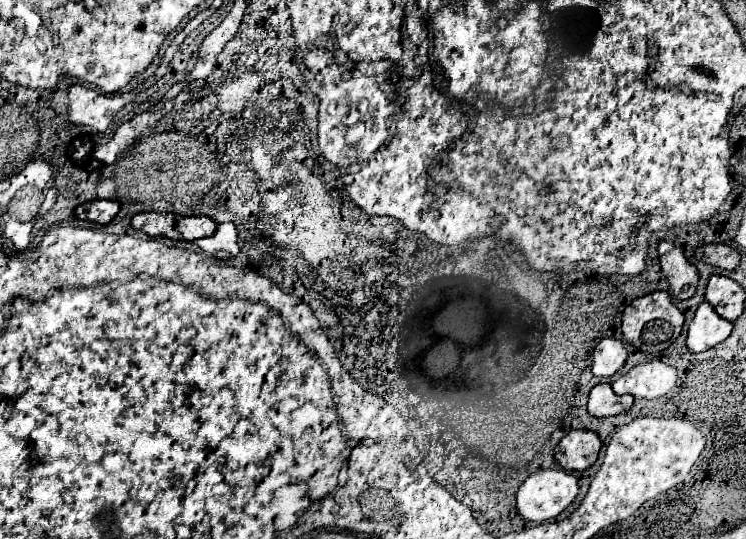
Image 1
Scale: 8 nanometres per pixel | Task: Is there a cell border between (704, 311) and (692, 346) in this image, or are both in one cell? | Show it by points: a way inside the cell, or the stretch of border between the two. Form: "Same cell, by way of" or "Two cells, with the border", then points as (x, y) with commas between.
Same cell, by way of (700, 324)

